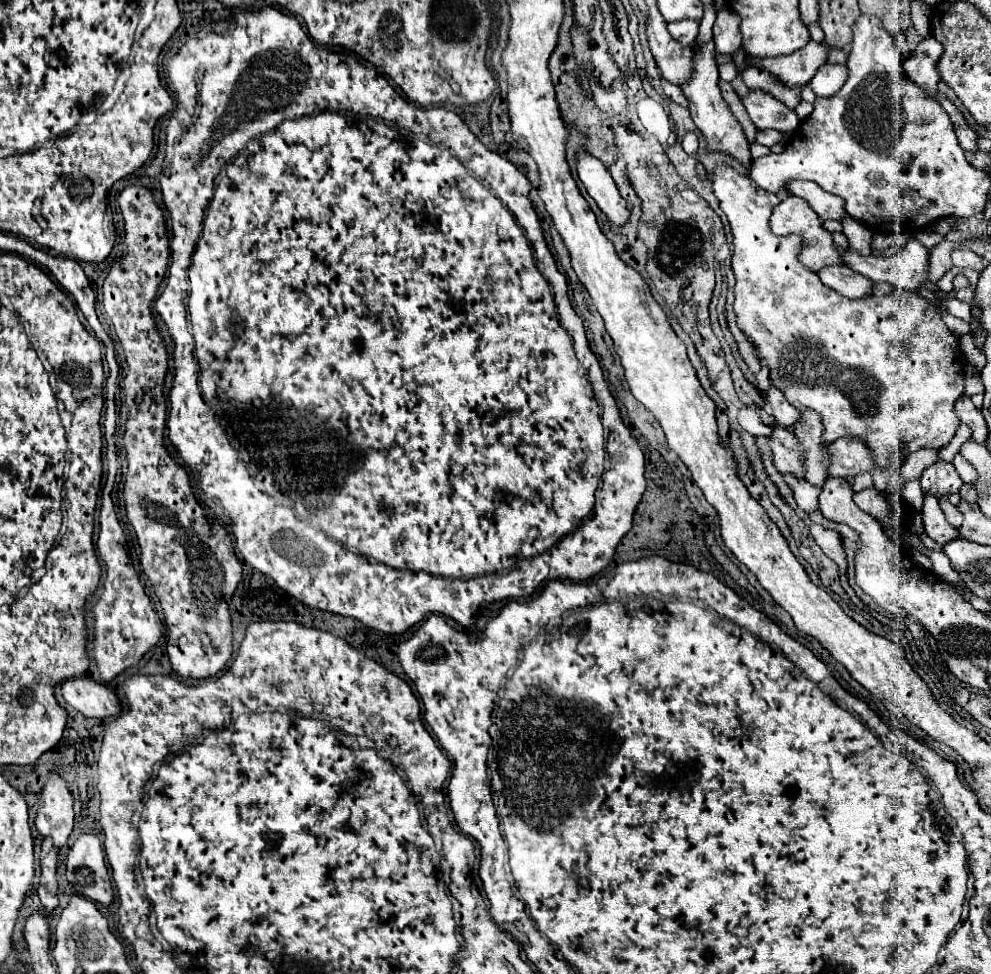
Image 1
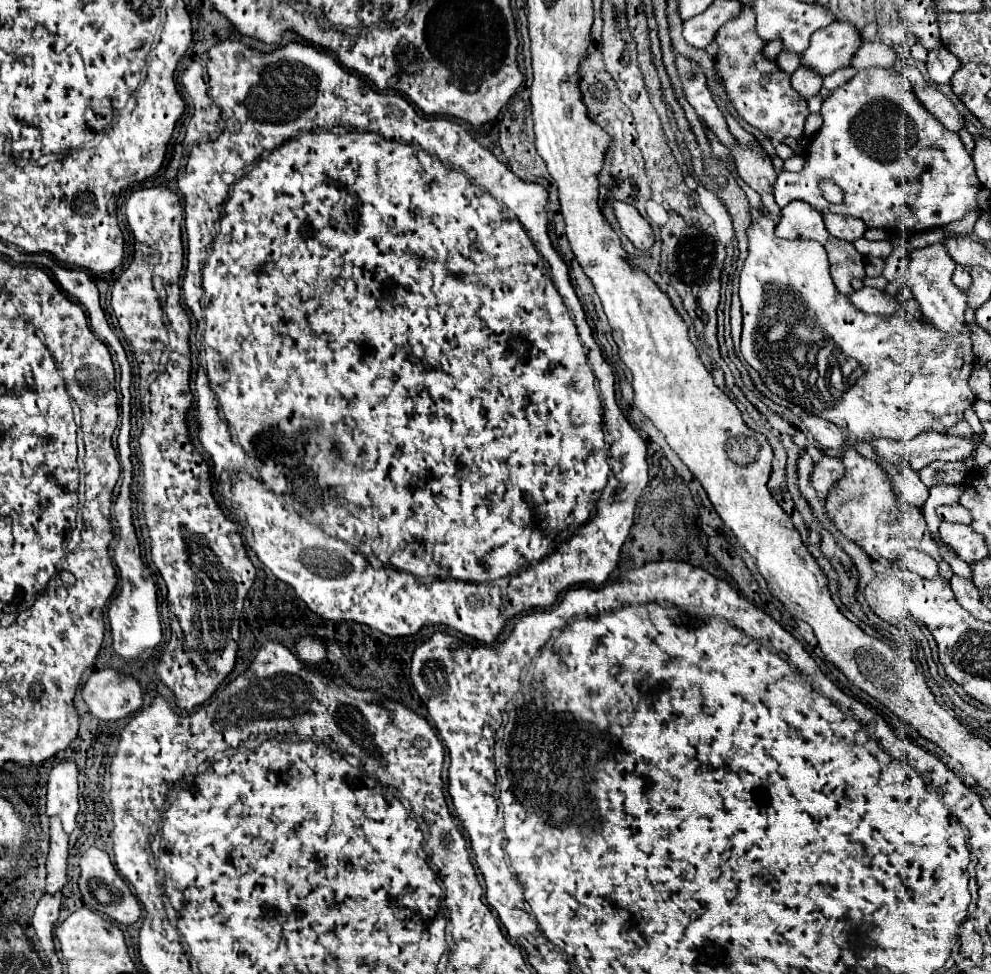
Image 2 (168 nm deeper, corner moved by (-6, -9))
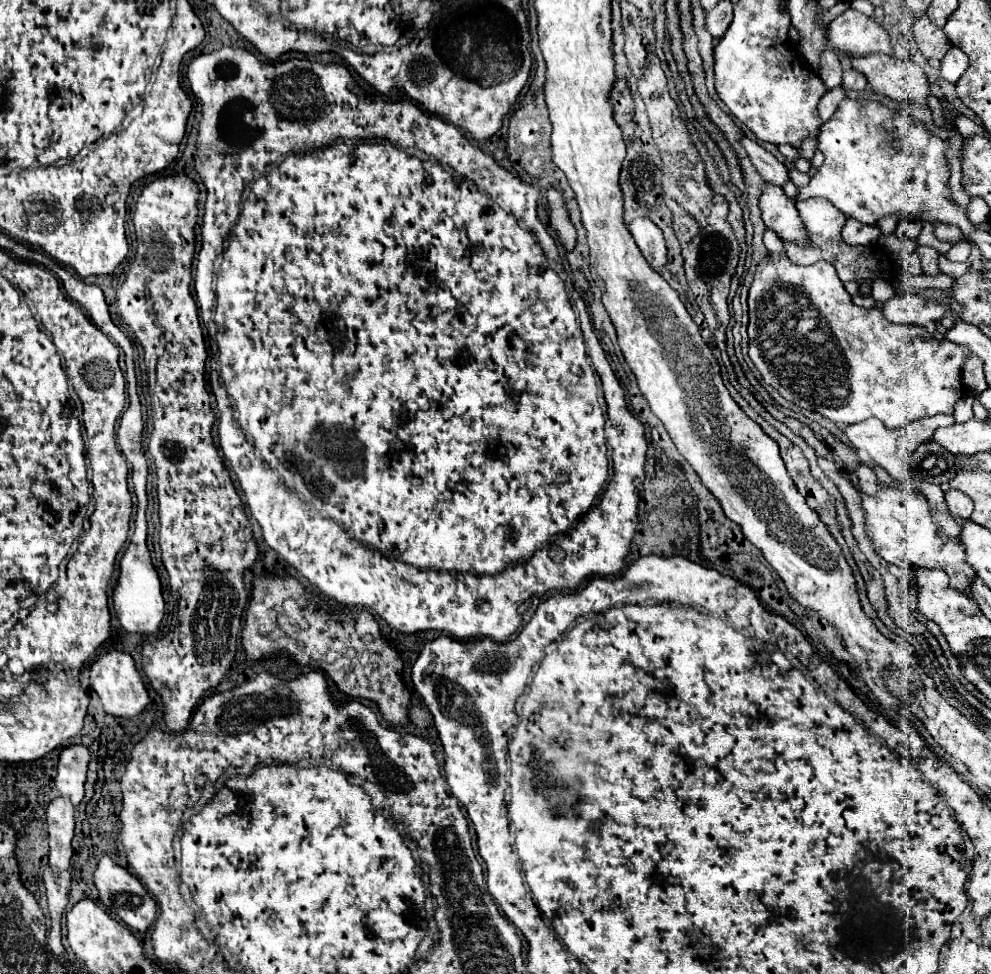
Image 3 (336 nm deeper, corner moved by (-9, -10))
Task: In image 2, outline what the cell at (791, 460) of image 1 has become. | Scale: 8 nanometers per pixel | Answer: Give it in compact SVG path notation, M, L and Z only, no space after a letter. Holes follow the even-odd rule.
M823 455L819 461L813 463L813 469L811 469L811 487L819 493L821 499L827 497L829 493L829 487L841 477L841 461L839 459L833 459L833 457L827 457Z

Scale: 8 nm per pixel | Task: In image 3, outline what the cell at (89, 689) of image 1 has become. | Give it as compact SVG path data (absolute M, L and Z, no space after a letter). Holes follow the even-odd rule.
M120 650L106 652L92 664L90 684L92 684L94 692L100 696L102 704L104 704L104 710L112 716L118 716L118 718L132 718L132 716L140 714L146 708L146 704L150 702L146 684L140 676L132 656L126 654L126 652L120 652Z

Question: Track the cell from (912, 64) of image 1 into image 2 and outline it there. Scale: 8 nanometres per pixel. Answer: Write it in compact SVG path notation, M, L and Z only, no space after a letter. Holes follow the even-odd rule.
M945 47L929 51L927 63L925 63L931 81L937 85L947 85L949 79L953 77L953 73L959 69L959 65L961 63L957 61L957 57L953 53L949 53Z

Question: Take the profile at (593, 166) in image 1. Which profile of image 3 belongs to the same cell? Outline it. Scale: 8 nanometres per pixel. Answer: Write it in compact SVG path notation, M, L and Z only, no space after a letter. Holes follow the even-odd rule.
M636 218L628 224L628 228L642 256L656 272L660 272L668 264L668 248L666 248L662 230L650 218Z

